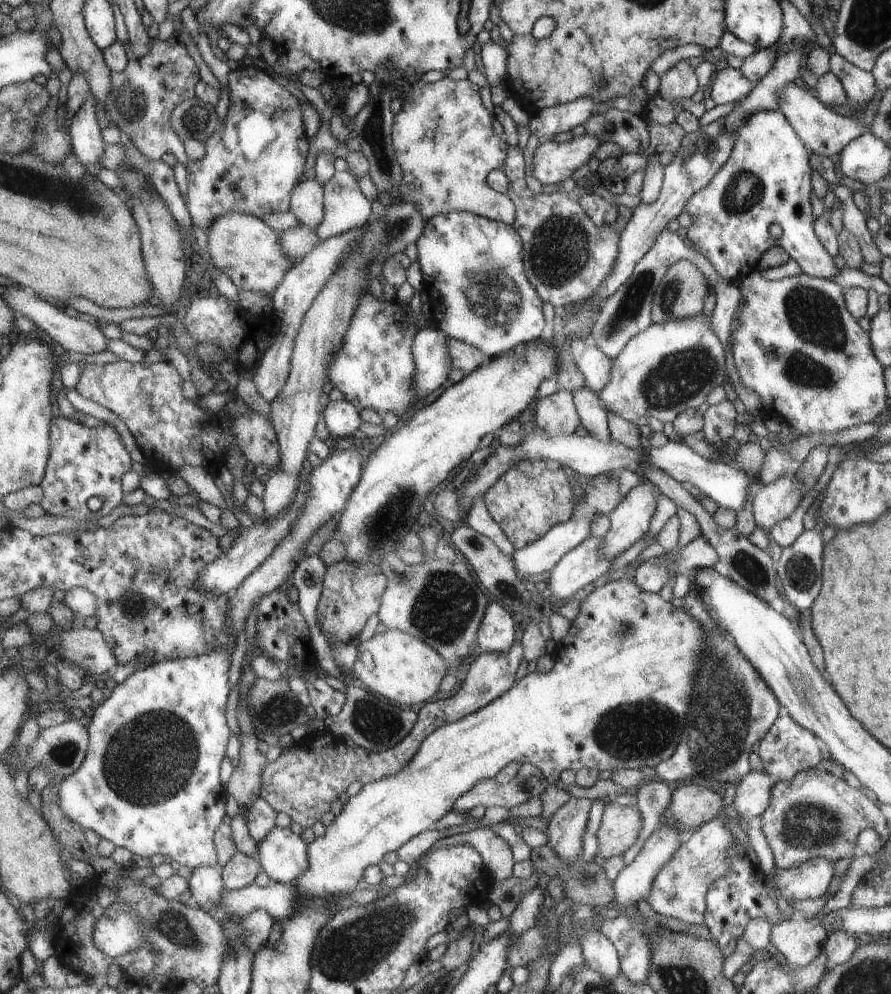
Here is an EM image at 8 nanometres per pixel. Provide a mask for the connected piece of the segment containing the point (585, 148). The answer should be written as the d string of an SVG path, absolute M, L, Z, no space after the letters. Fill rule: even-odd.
M589 134L561 144L553 140L543 141L533 151L531 176L541 186L561 183L593 157L599 144L600 141Z

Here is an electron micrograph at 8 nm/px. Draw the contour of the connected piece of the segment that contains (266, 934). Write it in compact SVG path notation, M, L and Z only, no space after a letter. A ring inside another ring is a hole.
M255 910L248 918L240 922L241 936L245 940L243 946L249 946L255 957L261 946L269 940L275 926L273 916L263 910Z

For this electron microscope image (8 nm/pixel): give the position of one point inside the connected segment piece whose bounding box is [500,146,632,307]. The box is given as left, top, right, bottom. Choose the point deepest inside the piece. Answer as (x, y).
(566, 255)

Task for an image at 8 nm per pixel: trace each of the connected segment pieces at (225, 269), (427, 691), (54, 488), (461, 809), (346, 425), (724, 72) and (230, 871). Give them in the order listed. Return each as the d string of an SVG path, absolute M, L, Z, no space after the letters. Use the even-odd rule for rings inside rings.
M235 212L219 216L215 218L207 235L208 253L214 266L228 276L237 288L273 298L293 268L291 258L285 254L281 244L281 234L257 216Z
M387 629L381 634L374 633L371 638L359 642L355 646L355 661L352 665L352 672L356 683L365 690L383 696L383 698L396 705L419 704L419 702L425 702L427 698L431 698L437 692L437 684L439 684L441 678L444 678L445 664L444 659L432 647L429 647L427 643L405 632Z
M59 416L51 422L50 439L52 450L41 482L41 504L48 515L96 521L123 504L123 476L131 471L133 460L112 425L102 422L95 428L87 428ZM93 496L103 498L103 505L96 512L86 506L87 500Z
M523 763L507 783L497 784L493 779L475 782L467 792L453 802L449 812L465 814L478 805L484 808L491 806L515 808L531 798L537 798L547 786L539 768Z
M347 399L329 401L323 418L330 434L335 437L351 435L362 423L359 410Z
M718 66L718 71L711 82L713 84L711 84L709 97L715 105L725 105L742 100L754 87L740 70L727 66Z
M238 852L222 870L224 889L238 890L254 884L255 878L263 872L253 856Z

